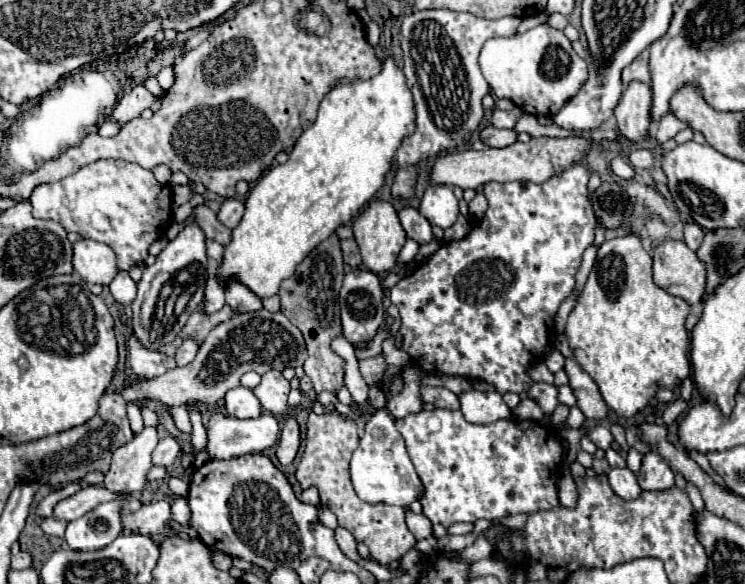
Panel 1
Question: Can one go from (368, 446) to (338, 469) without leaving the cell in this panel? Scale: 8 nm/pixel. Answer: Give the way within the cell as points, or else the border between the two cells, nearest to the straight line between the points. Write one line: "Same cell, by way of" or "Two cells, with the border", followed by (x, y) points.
Two cells, with the border (360, 433), (358, 447), (353, 451), (350, 460), (350, 478), (357, 495), (367, 503), (385, 503), (385, 505), (406, 508)

